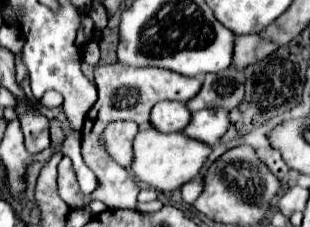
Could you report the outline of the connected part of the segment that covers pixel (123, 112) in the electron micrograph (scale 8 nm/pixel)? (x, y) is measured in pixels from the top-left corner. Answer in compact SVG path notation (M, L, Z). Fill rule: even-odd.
M119 63L97 65L95 67L95 85L99 89L99 99L85 117L85 125L83 125L83 131L81 131L81 153L83 153L83 161L87 163L87 167L93 169L93 173L99 177L99 187L91 195L83 195L79 191L71 161L61 159L61 163L59 163L59 195L65 199L65 203L69 207L79 207L79 205L85 205L93 199L99 199L111 209L135 209L139 185L103 149L103 145L101 145L103 129L113 121L135 121L137 125L147 125L149 113L151 113L155 103L167 101L167 99L187 103L191 97L195 97L199 93L201 83L203 83L201 77L185 77L185 75L179 75L179 73L173 73L173 71L167 71L167 69L157 69L157 67L133 69L133 67L123 67Z

